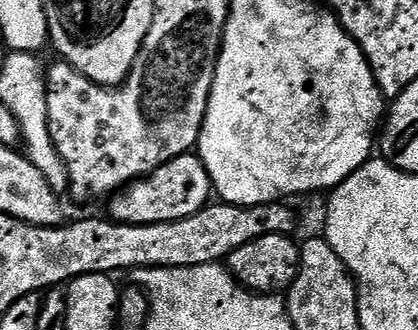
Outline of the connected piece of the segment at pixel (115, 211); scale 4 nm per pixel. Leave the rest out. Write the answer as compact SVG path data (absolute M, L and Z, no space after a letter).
M189 152L162 164L147 178L139 179L111 195L111 221L126 224L158 224L194 216L209 205L213 197L212 177L195 153Z

